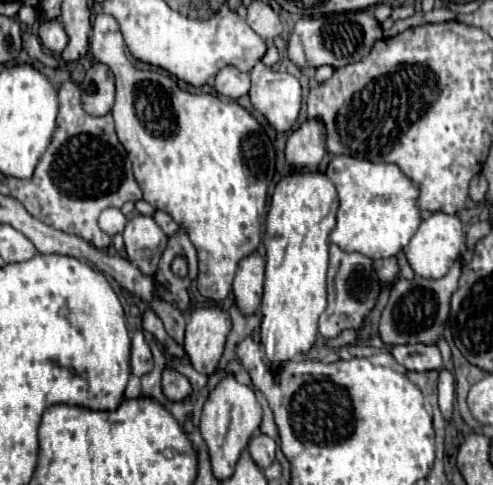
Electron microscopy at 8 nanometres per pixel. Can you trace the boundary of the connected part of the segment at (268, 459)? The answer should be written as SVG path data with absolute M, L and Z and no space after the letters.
M257 434L249 442L251 458L255 460L255 464L259 468L269 468L275 462L275 450L277 450L275 442L269 436L265 436L265 434Z

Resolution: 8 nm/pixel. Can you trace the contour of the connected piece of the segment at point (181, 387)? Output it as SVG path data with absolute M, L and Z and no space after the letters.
M165 370L165 374L163 374L163 392L169 400L183 400L193 390L191 390L189 380L183 374L179 374L175 370Z

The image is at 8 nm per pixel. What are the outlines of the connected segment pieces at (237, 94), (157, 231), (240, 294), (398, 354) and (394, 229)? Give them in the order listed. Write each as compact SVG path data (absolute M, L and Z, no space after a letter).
M227 66L215 76L213 88L221 96L237 100L237 98L241 98L241 96L245 96L249 92L249 74L243 74L237 68Z
M137 214L133 216L123 232L125 238L125 252L129 260L145 274L153 276L153 256L159 252L161 242L167 238L165 232L159 228L159 224L153 220L153 216Z
M253 252L251 256L239 262L233 280L233 294L235 304L243 312L243 316L251 316L259 308L263 294L263 276L265 276L265 260L259 256L259 252Z
M403 344L393 346L391 354L405 370L441 370L441 354L437 344Z
M337 156L329 162L327 176L339 192L337 226L329 234L333 244L345 252L359 252L373 260L393 258L409 244L423 220L417 206L419 186L397 164L375 164L351 156Z

